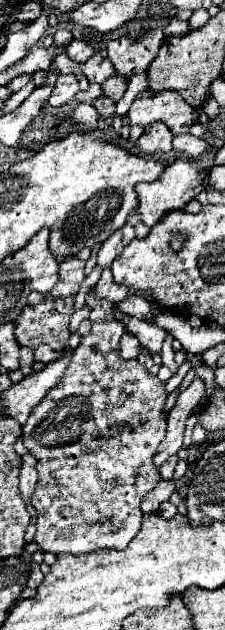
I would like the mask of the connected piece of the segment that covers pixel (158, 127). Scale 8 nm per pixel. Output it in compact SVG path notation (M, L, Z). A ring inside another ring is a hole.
M155 122L155 126L145 128L143 136L137 142L137 148L141 156L157 156L171 152L171 140L173 136L167 126L163 126L163 122Z

